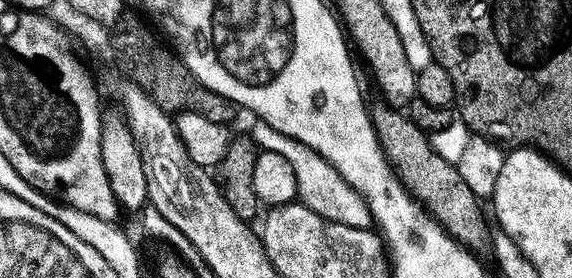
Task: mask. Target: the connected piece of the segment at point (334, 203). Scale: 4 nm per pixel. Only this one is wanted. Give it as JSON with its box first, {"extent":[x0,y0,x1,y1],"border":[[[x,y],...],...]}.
{"extent":[249,119,373,229],"border":[[[256,119],[254,123],[249,136],[250,139],[254,140],[255,147],[264,152],[281,154],[281,158],[286,158],[289,166],[293,166],[299,187],[298,203],[304,204],[309,210],[313,210],[313,214],[317,214],[329,222],[337,222],[341,226],[366,229],[372,227],[373,217],[370,208],[367,207],[367,201],[355,189],[346,184],[341,178],[341,174],[331,163],[325,158],[321,158],[313,150],[309,150],[309,146],[273,130],[273,126],[269,126],[263,120]]]}

